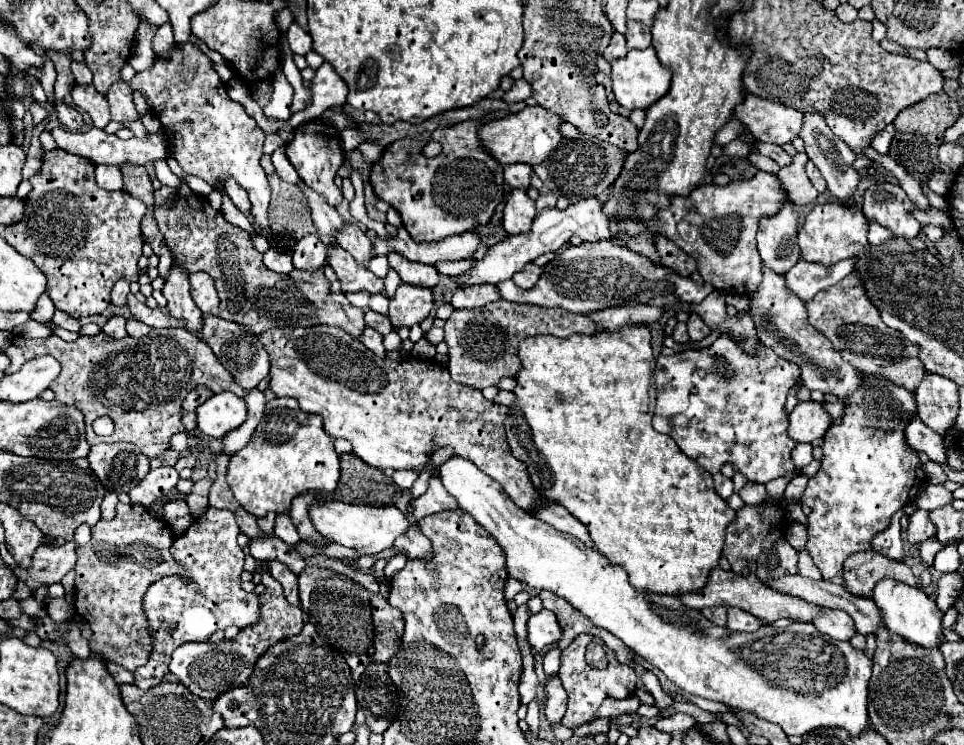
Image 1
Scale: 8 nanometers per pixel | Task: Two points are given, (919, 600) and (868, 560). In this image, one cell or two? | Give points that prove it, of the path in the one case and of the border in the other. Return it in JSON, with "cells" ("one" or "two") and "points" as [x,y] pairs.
{"cells":"two","points":[[872,598],[875,585],[886,578],[895,579],[895,581],[900,581],[911,587],[919,586]]}

